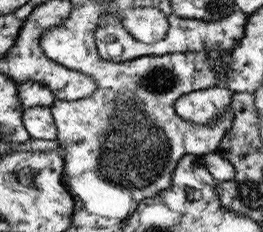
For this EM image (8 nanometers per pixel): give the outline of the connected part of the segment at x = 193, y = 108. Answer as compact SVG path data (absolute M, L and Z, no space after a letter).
M224 87L189 92L176 101L176 113L189 122L209 123L227 111L233 93Z

